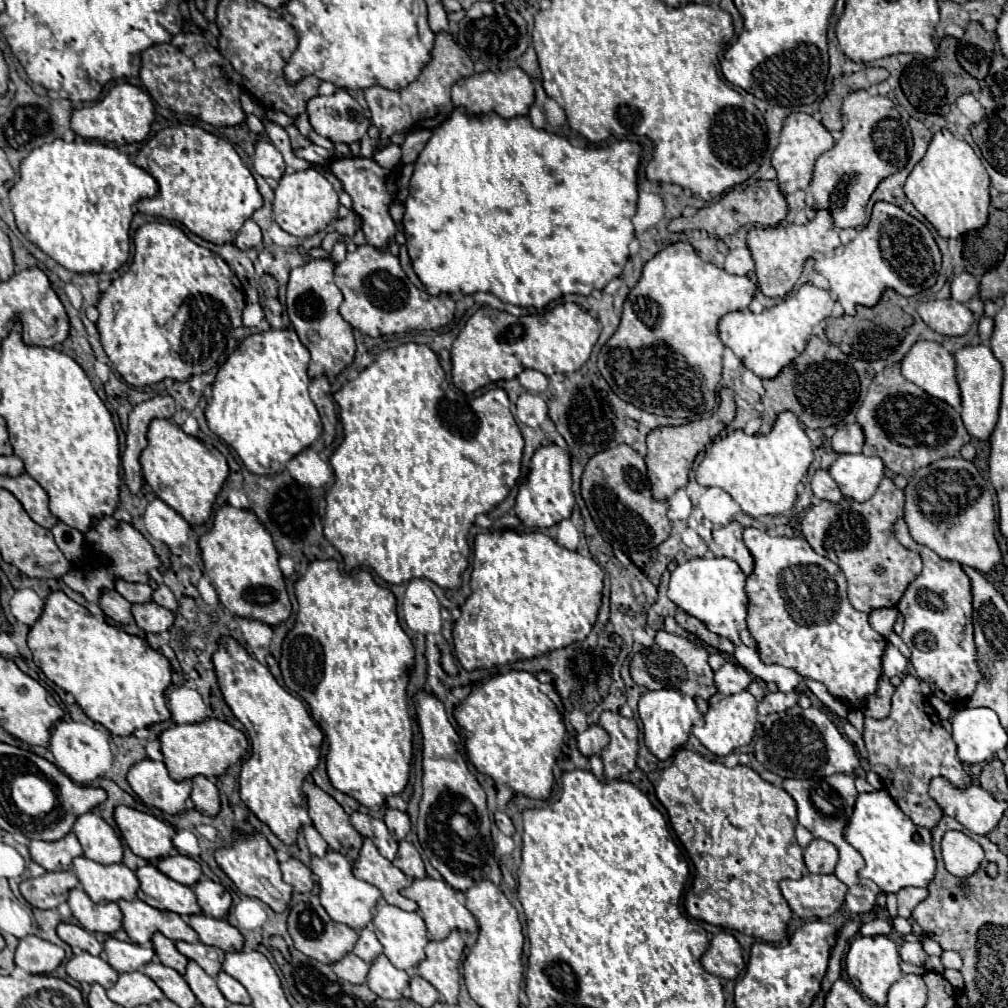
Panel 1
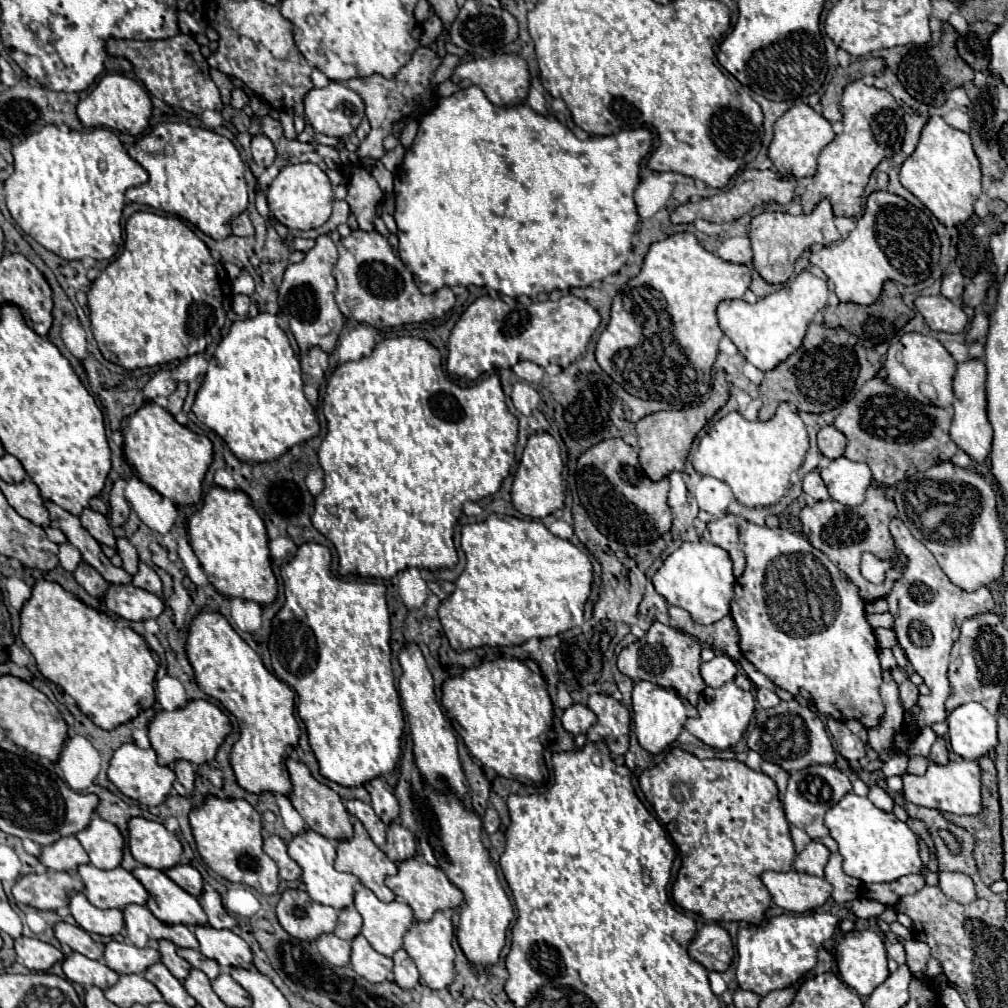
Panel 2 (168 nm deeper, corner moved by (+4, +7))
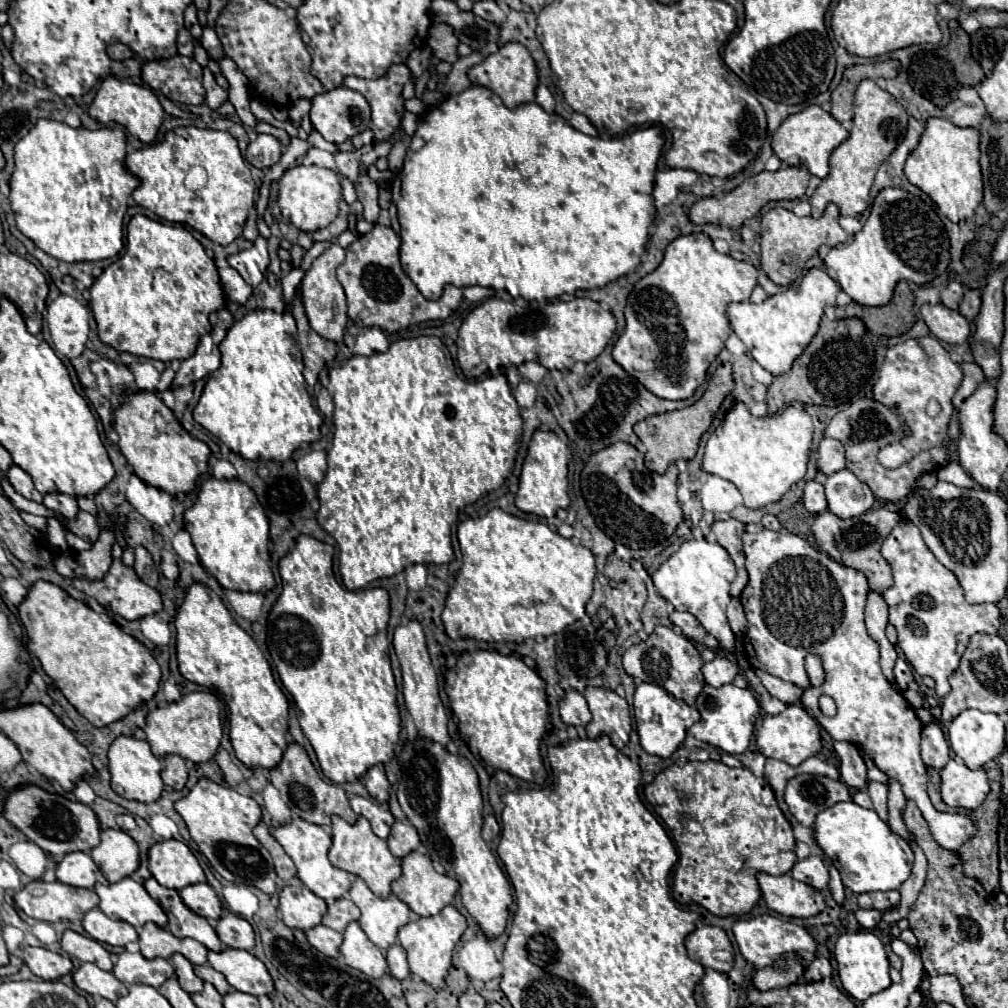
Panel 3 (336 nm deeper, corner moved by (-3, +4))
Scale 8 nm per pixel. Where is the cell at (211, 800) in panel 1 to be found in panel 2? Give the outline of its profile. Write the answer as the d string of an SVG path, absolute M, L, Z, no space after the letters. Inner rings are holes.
M178 760L178 762L174 762L174 774L176 774L176 780L174 780L172 788L180 796L190 796L194 790L194 778L196 778L194 766L186 760Z

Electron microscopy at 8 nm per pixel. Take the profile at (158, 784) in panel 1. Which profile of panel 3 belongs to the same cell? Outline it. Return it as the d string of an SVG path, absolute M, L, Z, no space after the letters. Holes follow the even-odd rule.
M121 735L109 747L111 789L125 799L133 799L133 801L141 801L141 803L155 803L161 797L161 791L165 787L165 783L161 779L163 769L165 769L163 761L151 753L151 747L147 741L139 741L135 737Z

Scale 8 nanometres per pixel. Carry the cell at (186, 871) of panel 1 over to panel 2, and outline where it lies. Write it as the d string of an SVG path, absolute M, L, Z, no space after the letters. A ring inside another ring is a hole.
M184 864L174 866L174 868L166 870L166 876L168 876L170 880L174 880L182 890L186 890L188 894L192 894L192 896L196 896L196 898L198 898L198 896L202 894L202 890L204 890L204 880L202 880L200 872L198 872L194 866L184 866Z

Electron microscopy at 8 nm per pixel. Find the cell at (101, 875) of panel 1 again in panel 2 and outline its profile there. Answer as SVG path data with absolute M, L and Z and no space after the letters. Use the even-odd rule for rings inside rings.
M86 864L80 866L78 874L86 886L84 896L88 898L90 904L94 904L100 910L108 908L124 910L128 904L146 906L148 902L144 886L122 866L114 870L100 870L94 868L92 864Z

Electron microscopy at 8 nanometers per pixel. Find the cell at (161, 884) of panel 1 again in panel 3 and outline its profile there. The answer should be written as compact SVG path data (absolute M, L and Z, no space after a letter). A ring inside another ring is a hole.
M149 877L145 881L145 889L165 911L165 915L169 919L167 929L175 937L191 937L191 939L203 943L207 949L221 949L223 947L223 943L219 941L219 937L217 937L215 929L209 925L209 921L205 917L193 913L183 903L179 891L159 885L157 879L153 879L153 877Z

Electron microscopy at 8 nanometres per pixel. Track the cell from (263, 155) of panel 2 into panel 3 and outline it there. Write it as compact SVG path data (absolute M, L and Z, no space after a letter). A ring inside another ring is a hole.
M257 135L255 141L249 143L245 159L257 169L273 167L283 153L283 145L273 135Z

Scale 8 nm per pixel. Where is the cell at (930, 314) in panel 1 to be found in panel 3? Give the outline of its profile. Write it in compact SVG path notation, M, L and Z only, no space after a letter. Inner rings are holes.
M941 303L923 305L921 315L927 327L931 329L931 333L945 343L953 343L953 345L963 343L971 333L969 321L959 311L953 311Z

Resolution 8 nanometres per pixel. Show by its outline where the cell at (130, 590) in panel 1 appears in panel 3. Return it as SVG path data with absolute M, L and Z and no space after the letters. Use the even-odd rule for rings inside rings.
M49 493L49 495L45 495L43 505L47 509L51 509L65 523L67 521L75 521L77 513L79 513L77 501L73 497L69 497L69 495L63 495L63 493Z

